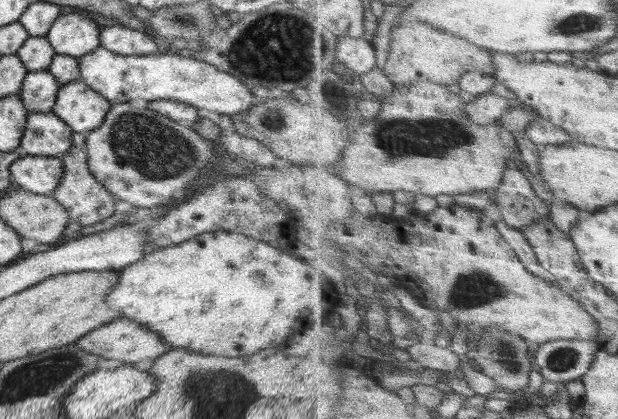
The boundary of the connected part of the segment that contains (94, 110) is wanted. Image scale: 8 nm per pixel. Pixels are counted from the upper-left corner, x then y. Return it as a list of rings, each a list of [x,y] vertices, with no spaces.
[[[75,80],[59,87],[52,112],[73,132],[86,134],[103,123],[110,107],[111,102],[99,92]]]

